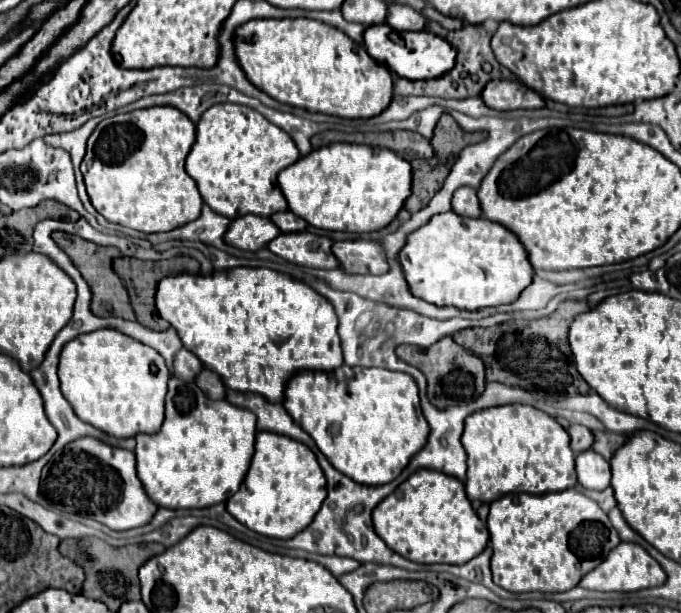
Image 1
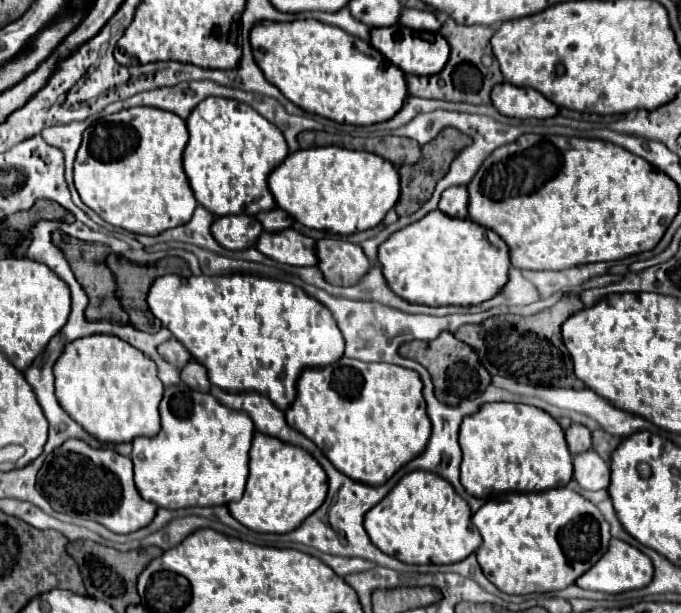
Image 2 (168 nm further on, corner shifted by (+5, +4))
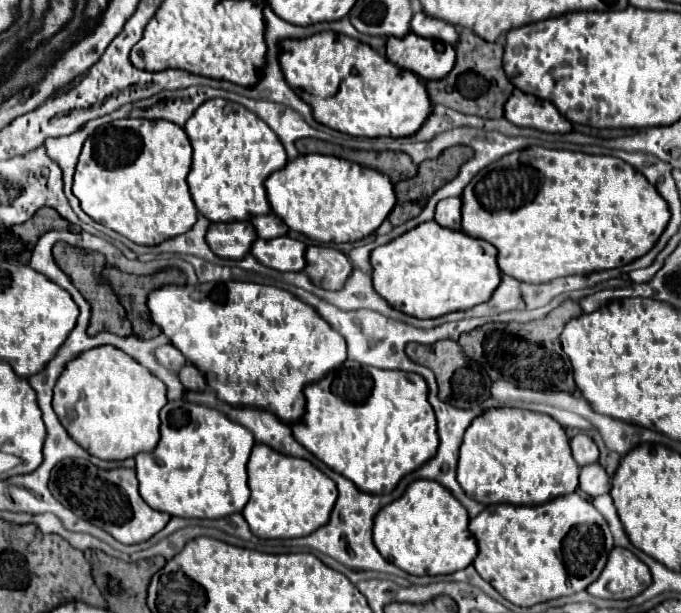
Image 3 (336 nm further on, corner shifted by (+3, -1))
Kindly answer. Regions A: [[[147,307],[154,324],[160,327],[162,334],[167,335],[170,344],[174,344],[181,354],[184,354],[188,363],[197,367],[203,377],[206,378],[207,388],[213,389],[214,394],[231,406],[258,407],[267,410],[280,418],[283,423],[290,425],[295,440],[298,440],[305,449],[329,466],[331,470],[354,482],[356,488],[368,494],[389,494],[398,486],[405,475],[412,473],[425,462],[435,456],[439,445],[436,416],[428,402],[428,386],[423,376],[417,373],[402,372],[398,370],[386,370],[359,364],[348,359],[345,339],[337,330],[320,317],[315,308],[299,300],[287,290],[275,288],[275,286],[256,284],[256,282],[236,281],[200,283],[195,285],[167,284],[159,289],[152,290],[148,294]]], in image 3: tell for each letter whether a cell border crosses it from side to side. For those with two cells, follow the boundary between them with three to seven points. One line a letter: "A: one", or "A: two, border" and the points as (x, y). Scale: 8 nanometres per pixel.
A: two, border (347, 359), (302, 389), (305, 399), (304, 412), (290, 425)

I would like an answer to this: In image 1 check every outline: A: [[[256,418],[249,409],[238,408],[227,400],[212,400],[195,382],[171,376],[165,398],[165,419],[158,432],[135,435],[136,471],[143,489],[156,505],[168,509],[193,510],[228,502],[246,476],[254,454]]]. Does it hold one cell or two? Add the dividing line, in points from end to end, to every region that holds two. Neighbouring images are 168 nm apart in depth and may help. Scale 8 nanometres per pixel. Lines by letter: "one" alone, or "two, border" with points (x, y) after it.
A: one

